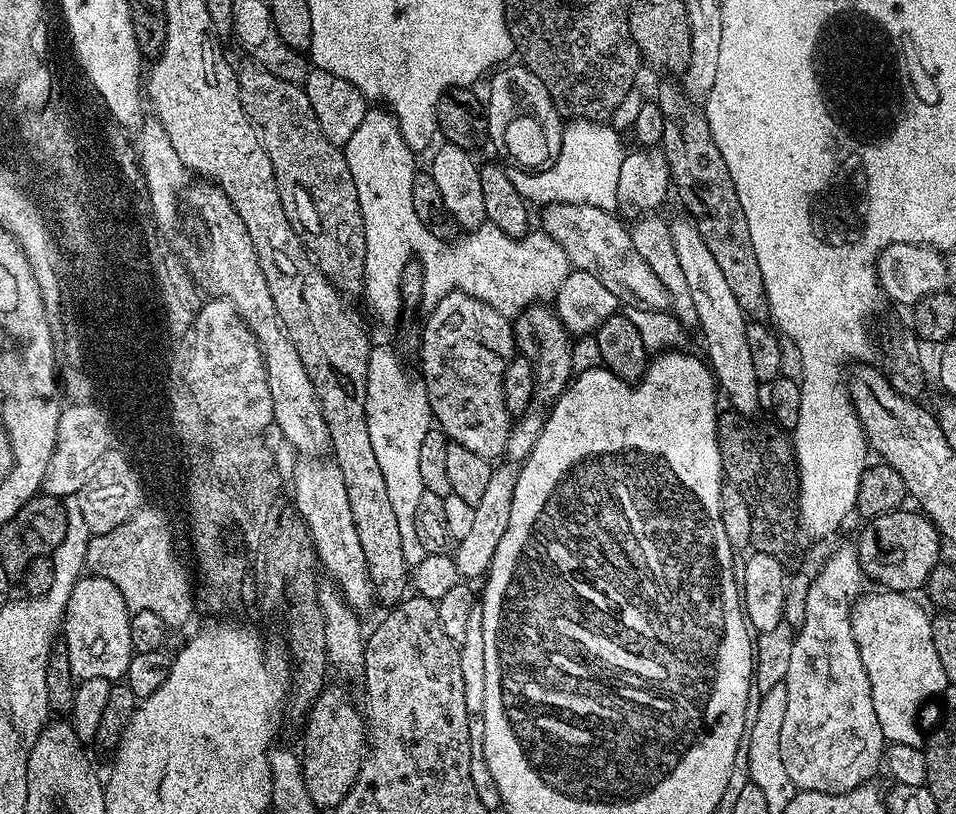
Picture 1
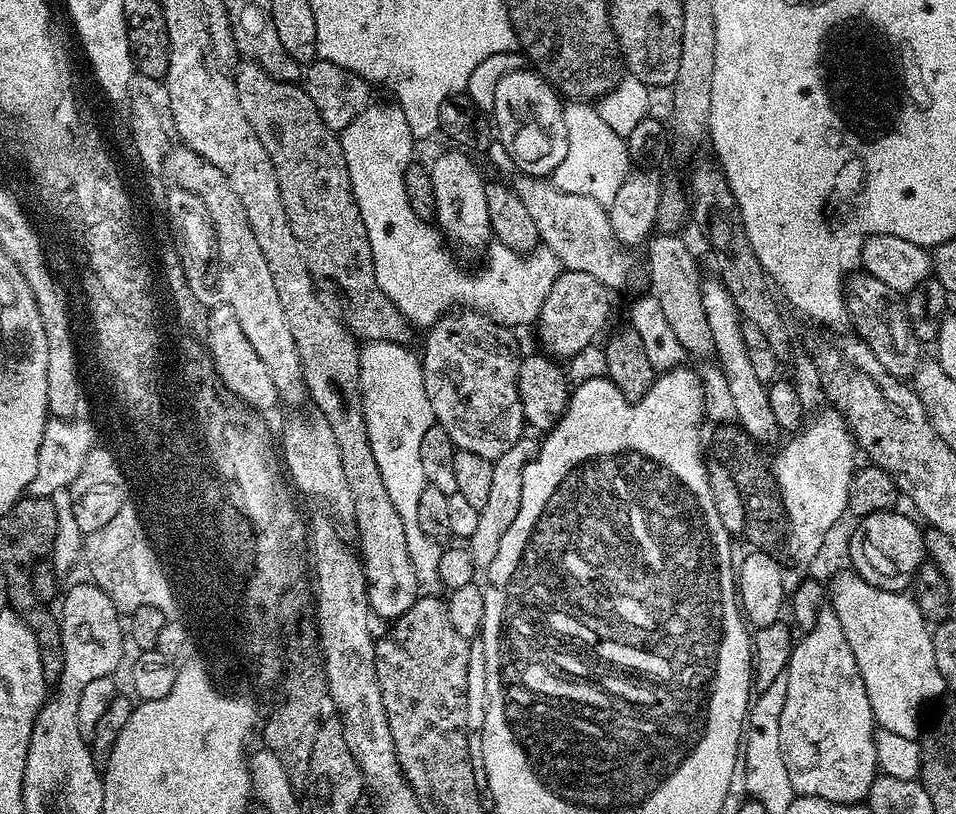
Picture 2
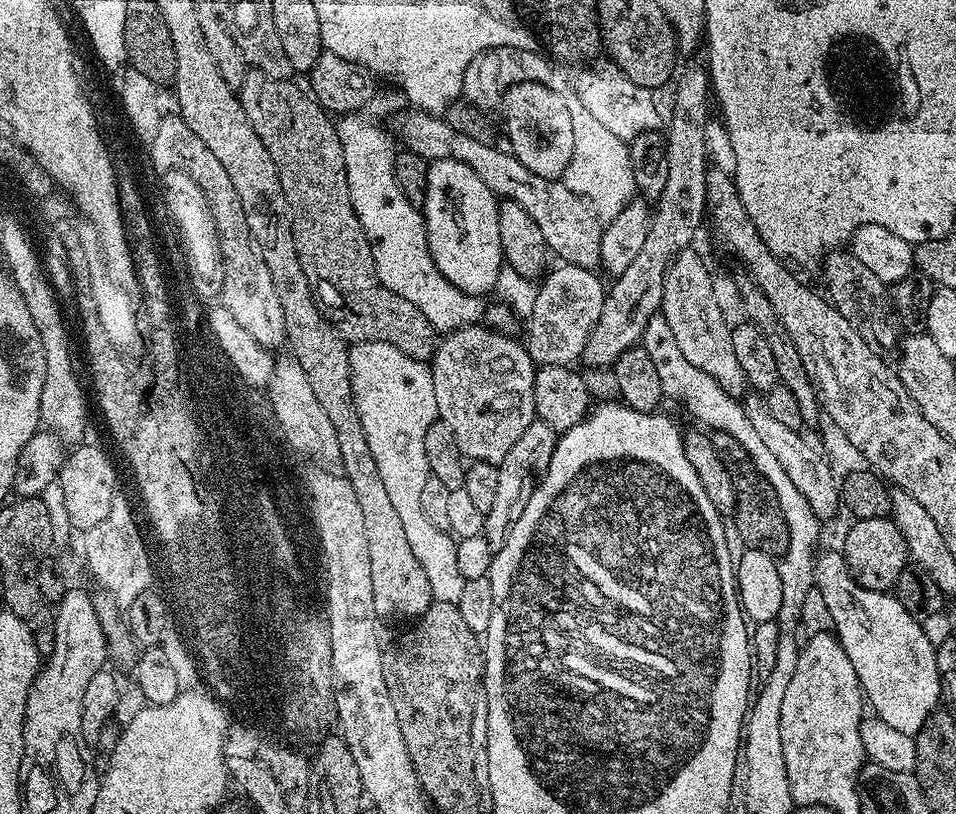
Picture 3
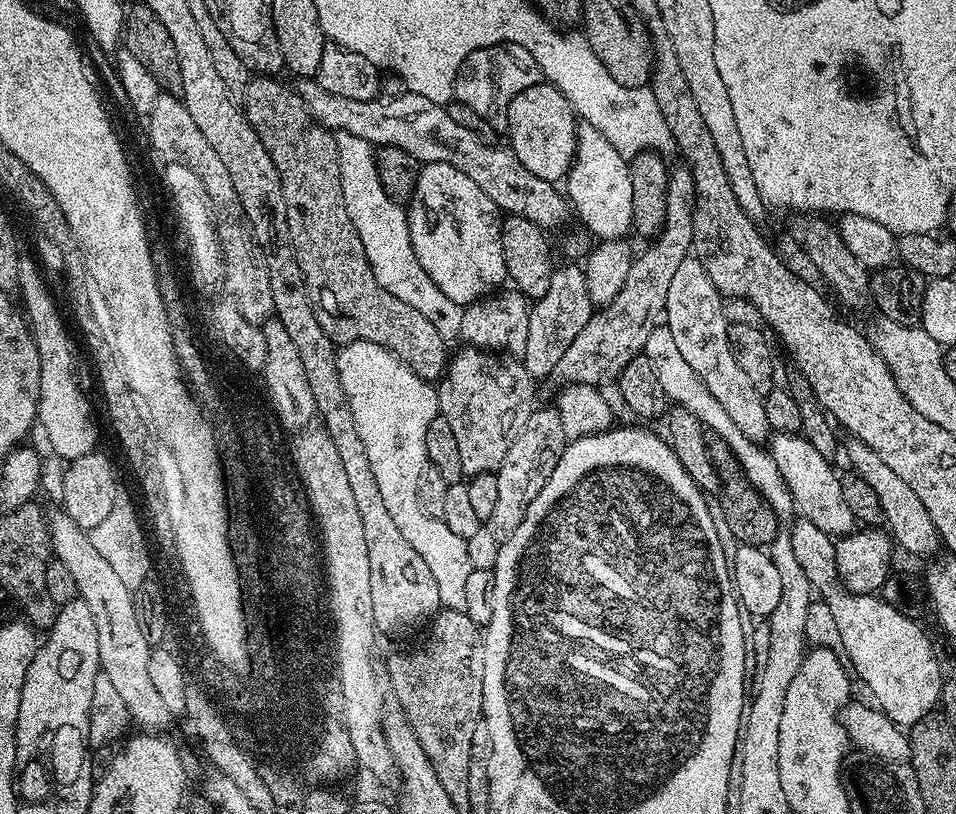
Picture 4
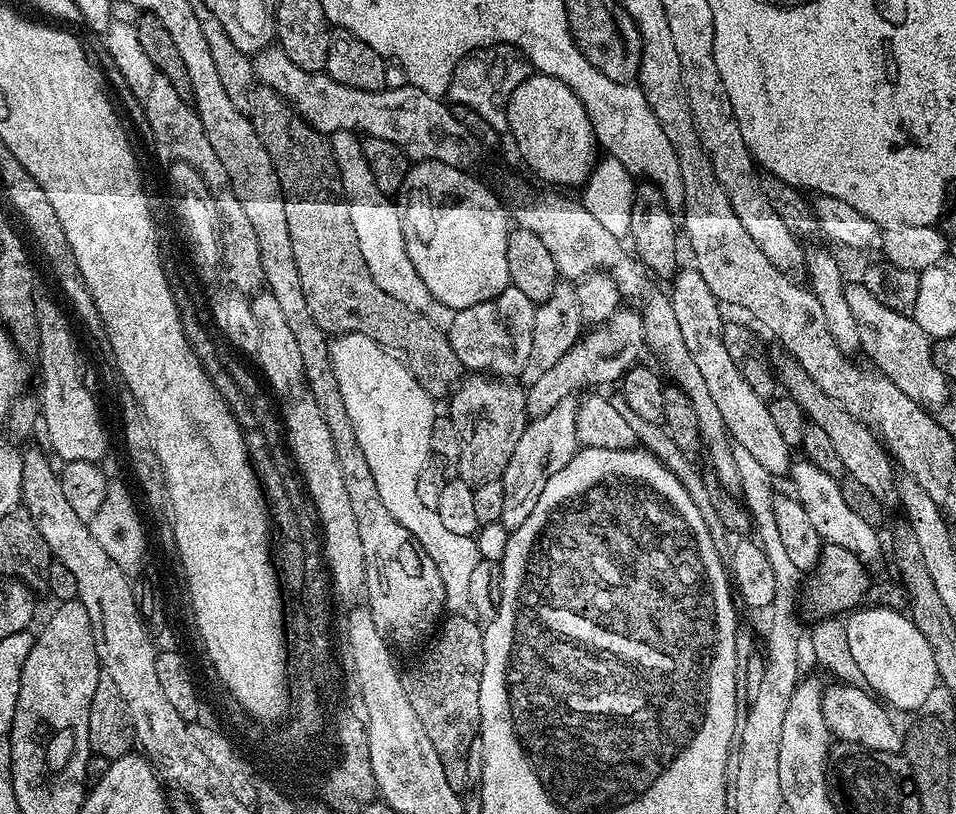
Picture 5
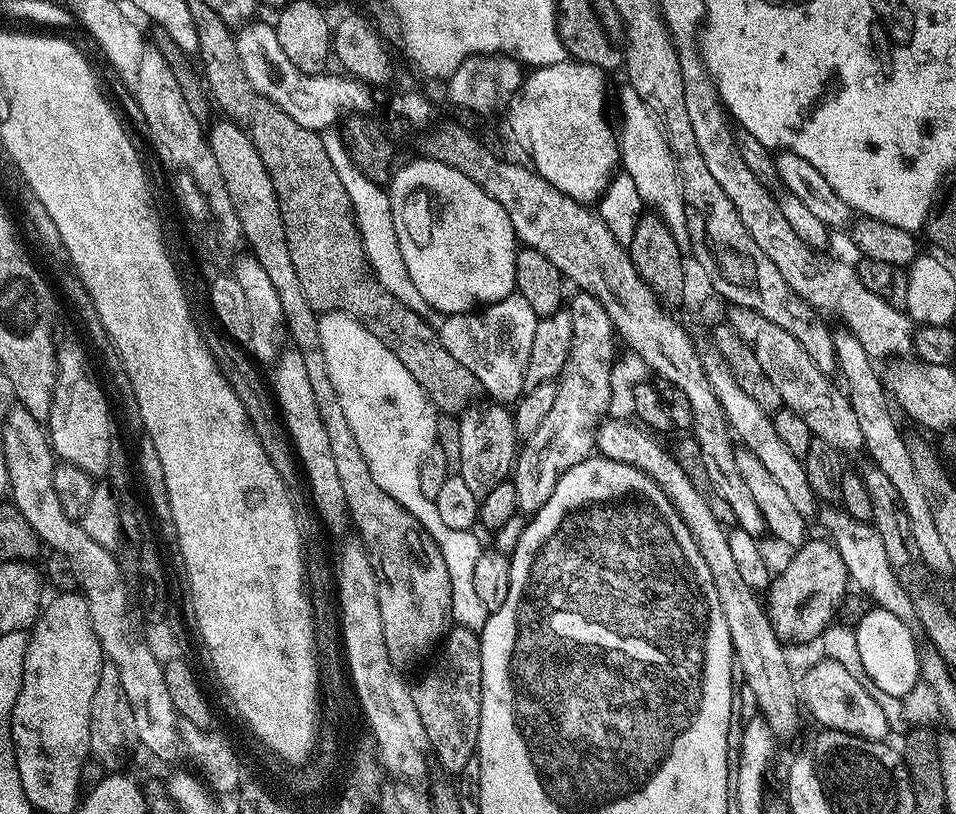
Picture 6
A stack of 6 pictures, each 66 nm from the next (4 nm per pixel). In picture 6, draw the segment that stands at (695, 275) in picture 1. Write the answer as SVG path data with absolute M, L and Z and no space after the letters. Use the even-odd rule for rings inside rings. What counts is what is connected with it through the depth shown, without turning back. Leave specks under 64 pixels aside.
M824 507L826 508L820 508L818 512L820 524L828 531L825 532L827 539L832 541L838 554L842 554L842 562L846 562L849 581L859 591L871 596L875 607L884 608L890 614L894 614L903 624L915 625L914 604L910 602L906 590L902 590L902 582L894 578L894 570L890 566L890 561L886 559L886 545L882 543L882 538L878 538L878 530L872 527L869 521L854 518L845 512L843 507Z

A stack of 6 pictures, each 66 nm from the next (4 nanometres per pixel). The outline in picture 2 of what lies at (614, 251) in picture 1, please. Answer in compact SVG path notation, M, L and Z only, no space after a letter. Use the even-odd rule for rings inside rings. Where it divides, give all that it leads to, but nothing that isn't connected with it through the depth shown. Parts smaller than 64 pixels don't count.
M523 174L517 177L514 187L518 198L522 198L526 210L534 217L541 245L559 258L561 269L590 274L590 278L598 278L609 290L626 287L632 276L632 260L628 257L631 255L629 249L617 242L614 230L610 230L607 207L594 198L564 193L547 179Z

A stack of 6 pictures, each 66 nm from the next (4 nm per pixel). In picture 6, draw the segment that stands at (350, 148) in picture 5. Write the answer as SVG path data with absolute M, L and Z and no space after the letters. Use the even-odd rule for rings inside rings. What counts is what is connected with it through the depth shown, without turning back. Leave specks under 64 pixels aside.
M339 127L325 128L320 137L334 171L338 173L338 178L342 178L342 186L346 186L346 194L352 203L352 213L356 215L356 228L366 250L368 265L372 268L406 268L402 249L398 246L398 234L394 234L394 214L390 210L387 191L381 185L370 182L370 178L366 178L366 174L358 170L348 153L348 147L344 145L344 137Z

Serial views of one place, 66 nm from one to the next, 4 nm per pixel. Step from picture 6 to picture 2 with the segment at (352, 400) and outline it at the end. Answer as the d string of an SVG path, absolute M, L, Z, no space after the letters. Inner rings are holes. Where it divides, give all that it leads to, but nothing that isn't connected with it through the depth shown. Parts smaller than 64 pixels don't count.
M373 340L360 348L360 397L366 418L366 430L370 434L370 450L374 450L374 462L382 473L382 482L394 502L394 510L402 517L406 530L406 550L410 550L410 562L414 566L417 585L432 590L440 584L439 560L442 548L428 537L418 522L418 502L425 488L422 474L422 437L434 427L430 410L430 398L426 398L424 365L421 357L412 353L411 347L391 344L388 340Z

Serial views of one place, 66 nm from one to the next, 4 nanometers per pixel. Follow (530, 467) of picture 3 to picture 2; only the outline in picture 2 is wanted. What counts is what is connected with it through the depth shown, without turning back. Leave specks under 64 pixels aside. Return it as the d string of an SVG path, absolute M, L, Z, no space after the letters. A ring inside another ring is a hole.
M521 438L518 442L514 442L514 446L510 446L510 450L506 450L506 454L502 454L502 458L498 458L492 465L494 478L490 485L490 495L486 498L486 506L480 508L478 527L466 540L467 550L477 569L486 570L490 562L494 562L498 554L498 546L502 542L502 534L510 530L515 516L518 515L518 506L522 502L522 474L538 451L537 441L528 439Z

